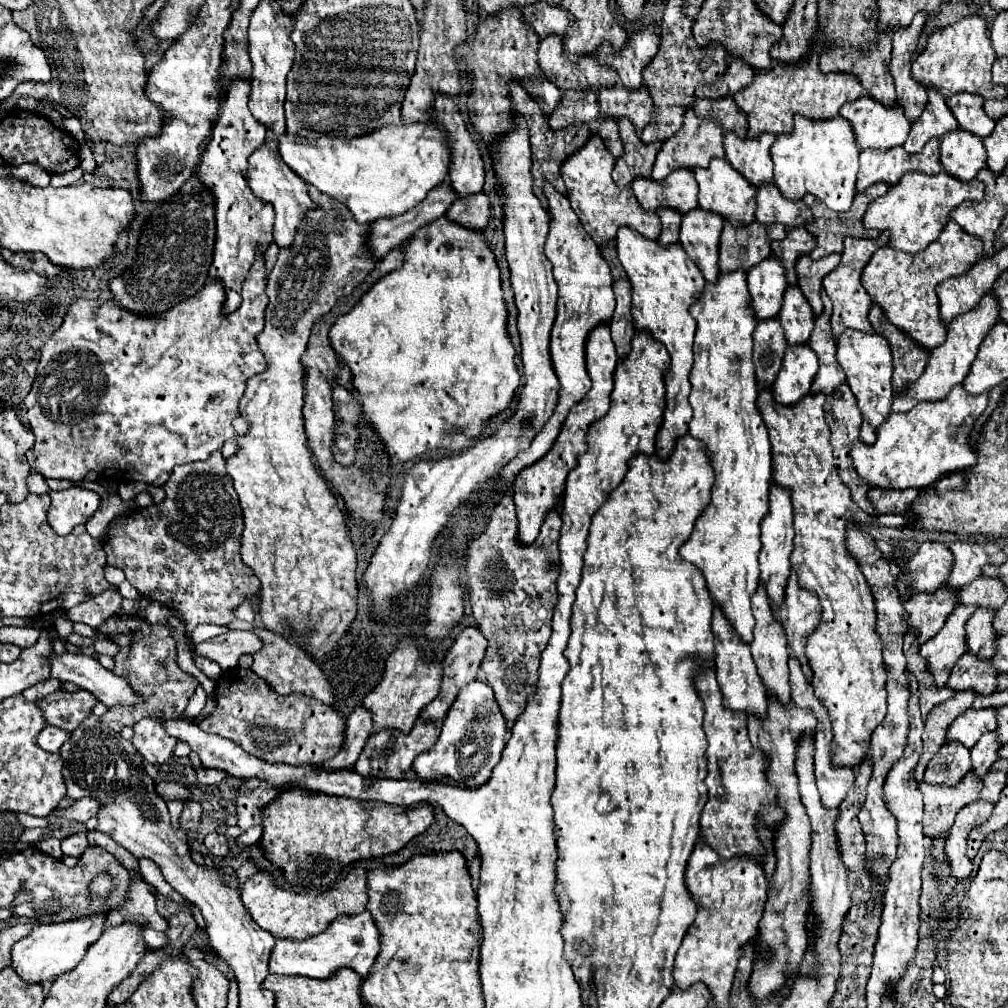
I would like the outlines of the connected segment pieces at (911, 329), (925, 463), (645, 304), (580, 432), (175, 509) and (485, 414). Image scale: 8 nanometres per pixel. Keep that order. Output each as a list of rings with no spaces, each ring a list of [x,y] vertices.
[[[950,219],[940,237],[916,255],[896,251],[888,245],[880,247],[862,271],[862,285],[872,301],[884,309],[890,323],[902,331],[908,331],[908,335],[922,347],[934,349],[946,339],[946,327],[940,321],[938,311],[936,285],[948,277],[962,275],[980,259],[980,239],[974,239],[974,235],[968,235],[958,223],[952,223]]]
[[[956,385],[942,401],[924,401],[908,413],[890,413],[890,417],[878,427],[874,445],[866,445],[860,439],[852,443],[852,461],[860,479],[870,487],[880,489],[922,489],[948,473],[974,465],[976,455],[968,445],[972,405],[976,421],[988,405],[988,393],[968,395],[962,385]]]
[[[620,227],[616,235],[616,251],[618,259],[632,283],[632,319],[636,329],[650,331],[660,343],[666,345],[670,353],[670,369],[666,375],[666,411],[664,411],[664,423],[658,431],[656,439],[656,451],[660,457],[668,457],[674,445],[674,439],[688,433],[688,421],[692,419],[692,407],[688,403],[688,395],[692,391],[690,387],[690,371],[694,363],[692,355],[692,343],[694,343],[694,331],[696,321],[690,317],[688,309],[690,305],[700,297],[700,291],[704,289],[700,269],[692,259],[688,259],[684,247],[680,243],[670,243],[668,247],[660,247],[654,239],[644,239],[638,231],[632,231],[630,227]]]
[[[600,323],[598,327],[594,327],[588,333],[588,339],[586,339],[586,369],[588,369],[588,375],[592,381],[590,391],[584,395],[584,399],[580,403],[576,403],[570,409],[566,421],[562,423],[560,435],[556,437],[556,443],[552,445],[548,455],[544,455],[544,459],[538,459],[536,463],[528,465],[524,471],[520,471],[512,483],[512,495],[514,495],[516,515],[518,515],[518,523],[520,523],[520,543],[532,543],[538,537],[546,511],[556,507],[556,499],[564,491],[566,475],[576,465],[576,455],[586,451],[584,435],[586,435],[590,423],[594,423],[596,419],[600,419],[608,413],[610,393],[614,387],[612,373],[614,373],[616,365],[618,365],[618,355],[616,355],[612,337],[610,337],[610,325]]]
[[[220,451],[212,453],[206,461],[174,467],[172,477],[164,485],[166,499],[160,505],[138,509],[130,515],[118,515],[108,527],[108,541],[104,543],[108,565],[114,565],[126,573],[126,579],[144,595],[164,607],[178,611],[186,623],[186,643],[190,647],[196,667],[212,681],[222,673],[218,663],[196,655],[190,633],[202,623],[226,625],[236,619],[236,607],[246,601],[248,595],[260,591],[260,581],[252,575],[252,569],[240,559],[240,535],[244,531],[240,501],[234,491],[232,479],[226,471],[226,461]]]
[[[440,217],[424,227],[418,227],[418,231],[402,247],[404,247],[404,267],[400,267],[400,271],[392,271],[392,273],[384,275],[378,283],[374,283],[348,313],[344,313],[336,319],[336,323],[330,329],[330,343],[340,353],[340,357],[348,363],[348,367],[352,369],[352,383],[358,391],[358,395],[352,397],[342,387],[334,389],[338,421],[342,417],[342,423],[340,423],[338,435],[336,435],[336,443],[334,443],[334,459],[342,465],[350,465],[354,461],[356,435],[358,435],[356,421],[360,421],[360,419],[366,419],[368,423],[372,423],[372,427],[376,427],[376,431],[384,439],[386,451],[390,453],[394,463],[404,463],[404,461],[408,461],[416,455],[422,455],[426,451],[432,451],[432,449],[448,449],[452,453],[462,451],[464,447],[470,447],[472,439],[476,439],[484,433],[486,421],[490,417],[494,417],[496,413],[500,413],[502,409],[508,407],[508,401],[512,399],[514,391],[520,385],[520,373],[516,369],[516,351],[514,351],[514,345],[510,341],[510,333],[506,327],[508,325],[508,303],[504,301],[500,269],[498,269],[498,261],[496,261],[490,245],[486,243],[482,231],[462,231],[462,227],[458,223],[452,223],[448,217]]]

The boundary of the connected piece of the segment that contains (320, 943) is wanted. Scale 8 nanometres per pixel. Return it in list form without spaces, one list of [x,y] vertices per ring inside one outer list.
[[[362,911],[360,915],[338,915],[320,935],[312,935],[308,939],[276,939],[270,957],[270,973],[326,979],[340,967],[350,967],[366,977],[378,951],[380,931],[376,931],[376,923],[372,923],[372,915],[368,915],[368,911]]]

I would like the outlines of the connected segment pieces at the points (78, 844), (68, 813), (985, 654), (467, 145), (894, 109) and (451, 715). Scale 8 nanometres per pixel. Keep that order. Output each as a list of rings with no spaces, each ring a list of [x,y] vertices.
[[[76,833],[76,835],[70,835],[70,837],[62,839],[62,853],[64,853],[64,855],[80,857],[86,847],[88,847],[86,833]]]
[[[78,799],[74,801],[68,809],[56,809],[52,811],[52,819],[56,821],[78,821],[78,823],[86,823],[90,817],[94,817],[98,811],[98,801],[96,799]]]
[[[976,609],[966,623],[966,653],[974,653],[978,661],[990,661],[994,651],[996,635],[992,631],[994,611]]]
[[[436,93],[434,99],[434,111],[436,111],[436,119],[444,125],[444,129],[450,135],[450,145],[452,145],[452,165],[450,165],[450,185],[454,187],[454,191],[458,195],[472,195],[476,191],[482,191],[484,187],[484,161],[482,161],[482,153],[478,143],[474,141],[472,133],[466,127],[466,121],[462,119],[456,103],[452,97],[444,95],[444,93]]]
[[[864,95],[840,109],[840,115],[850,121],[856,141],[862,149],[890,149],[902,145],[910,131],[910,121],[898,105],[884,107],[880,101]]]
[[[474,679],[472,683],[464,685],[452,703],[450,711],[442,721],[442,733],[432,745],[432,749],[420,753],[414,761],[414,771],[422,781],[430,779],[454,779],[464,781],[466,785],[484,785],[492,777],[494,765],[500,761],[500,753],[506,745],[508,729],[500,707],[494,699],[492,687],[486,681]]]

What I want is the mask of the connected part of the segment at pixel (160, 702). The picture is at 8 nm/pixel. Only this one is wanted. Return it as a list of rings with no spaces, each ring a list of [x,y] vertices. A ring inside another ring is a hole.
[[[124,611],[112,615],[102,627],[98,627],[94,631],[94,637],[68,637],[74,645],[92,645],[96,639],[110,639],[114,641],[120,651],[116,655],[116,665],[112,671],[116,671],[116,675],[122,675],[124,679],[128,679],[128,683],[140,691],[146,697],[146,703],[140,707],[110,707],[108,713],[104,717],[100,717],[100,723],[108,725],[114,731],[120,731],[122,727],[132,727],[136,721],[140,721],[142,717],[150,717],[150,715],[162,715],[168,719],[180,717],[188,705],[188,699],[192,697],[192,693],[198,687],[198,679],[186,671],[180,669],[178,665],[178,653],[176,653],[176,639],[172,637],[172,631],[166,625],[160,623],[148,623],[142,617],[130,617]],[[122,619],[124,623],[130,625],[128,631],[122,631]]]

